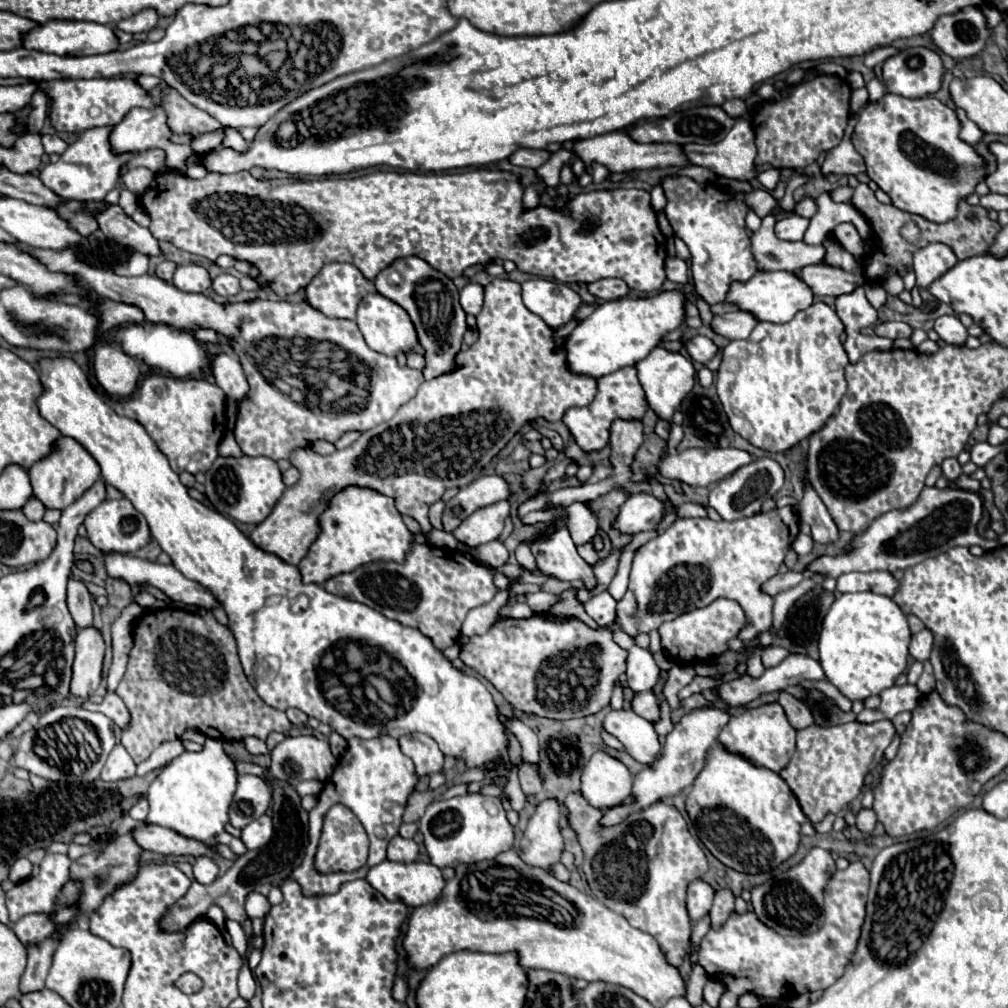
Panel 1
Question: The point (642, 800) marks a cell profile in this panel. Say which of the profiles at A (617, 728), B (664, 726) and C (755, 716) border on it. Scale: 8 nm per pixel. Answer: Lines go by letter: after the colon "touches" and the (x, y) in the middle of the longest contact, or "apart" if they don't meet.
A: touches (657, 759)
B: touches (668, 732)
C: touches (722, 728)

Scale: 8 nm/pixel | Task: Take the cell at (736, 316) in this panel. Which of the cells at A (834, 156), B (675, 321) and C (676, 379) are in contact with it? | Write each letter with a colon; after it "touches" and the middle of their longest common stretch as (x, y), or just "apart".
A: apart
B: apart
C: apart

